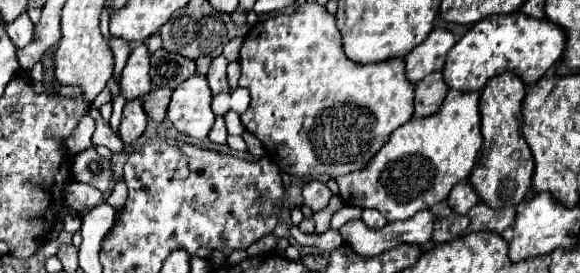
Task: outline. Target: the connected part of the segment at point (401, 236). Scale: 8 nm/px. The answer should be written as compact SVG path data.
M425 209L413 215L413 219L387 223L381 229L369 229L361 219L353 219L347 221L339 231L359 255L375 257L389 251L391 247L397 247L399 243L429 243L435 229L435 221L437 217L429 209Z

